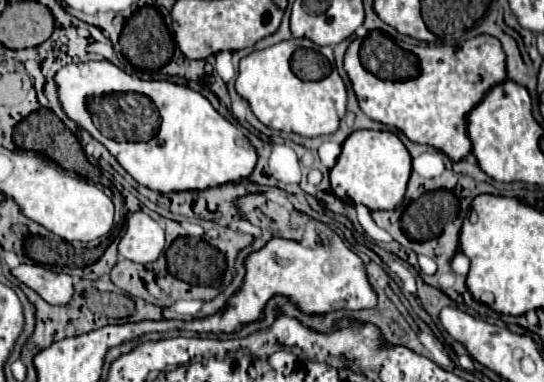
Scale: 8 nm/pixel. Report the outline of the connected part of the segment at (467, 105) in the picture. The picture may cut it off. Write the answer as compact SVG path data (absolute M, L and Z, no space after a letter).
M481 34L465 40L461 46L424 42L415 46L403 44L403 48L419 60L419 74L409 80L381 80L367 72L359 58L362 42L362 38L356 37L349 44L343 60L361 110L371 120L401 130L411 142L435 146L445 152L449 160L465 158L471 152L471 142L467 138L467 114L481 102L491 86L507 78L501 42L493 36Z

